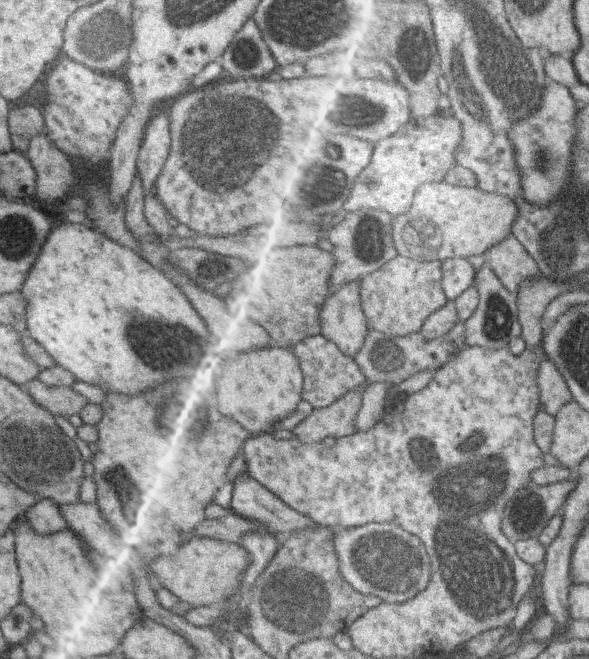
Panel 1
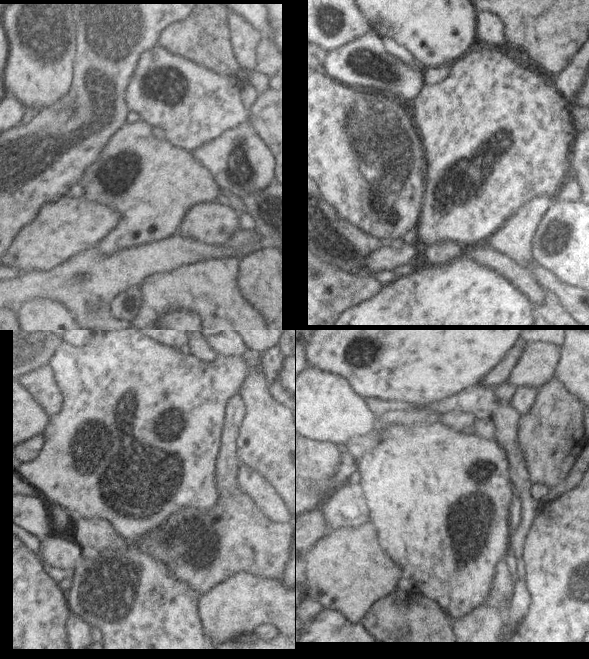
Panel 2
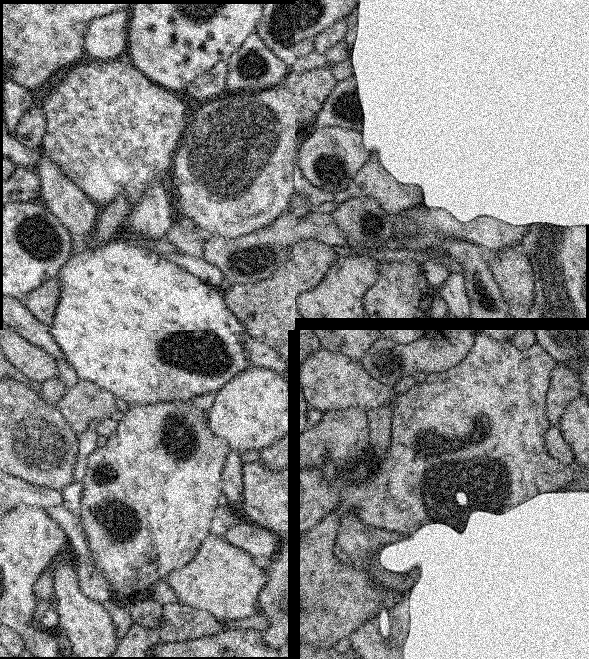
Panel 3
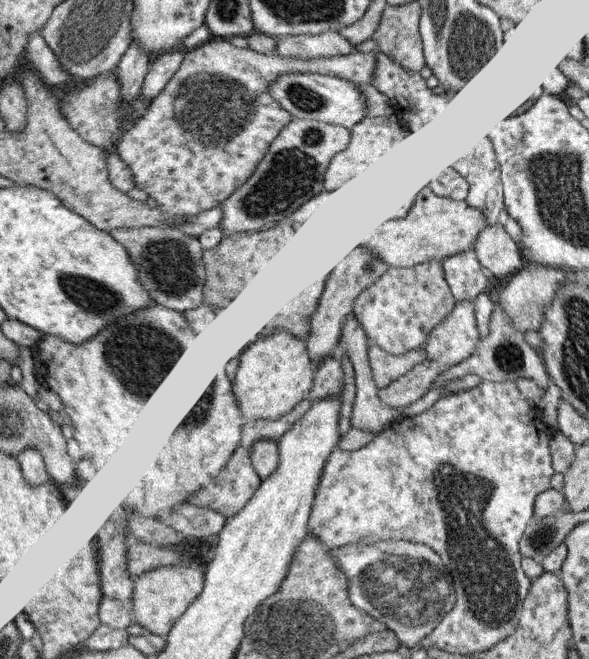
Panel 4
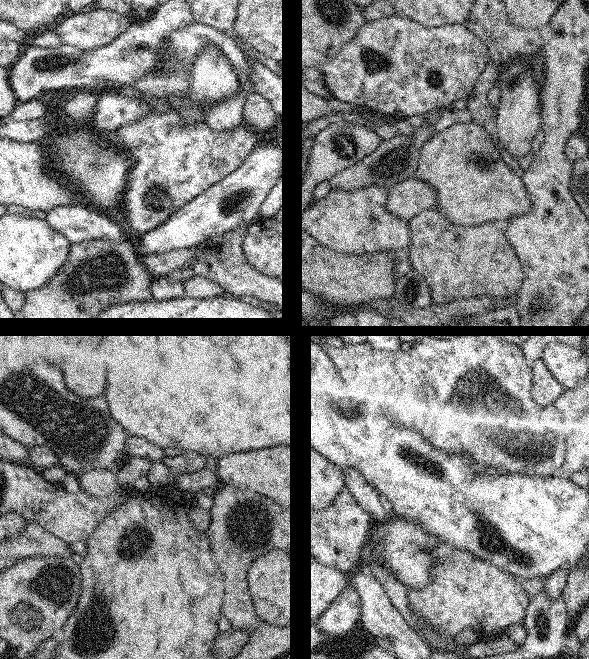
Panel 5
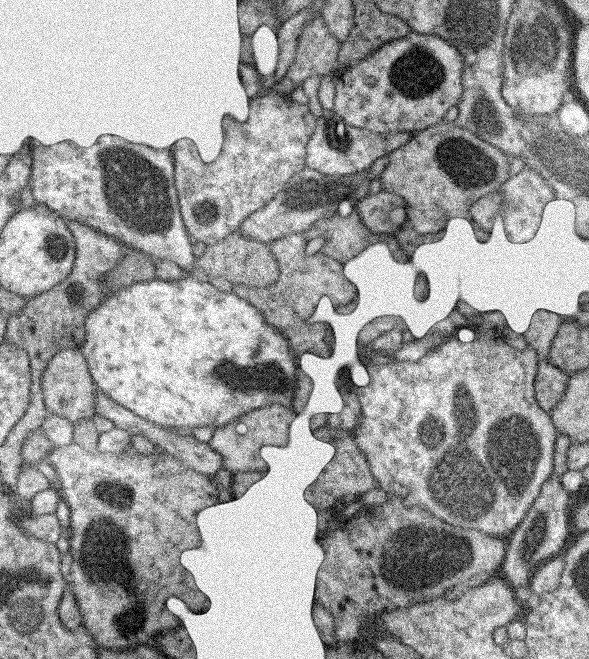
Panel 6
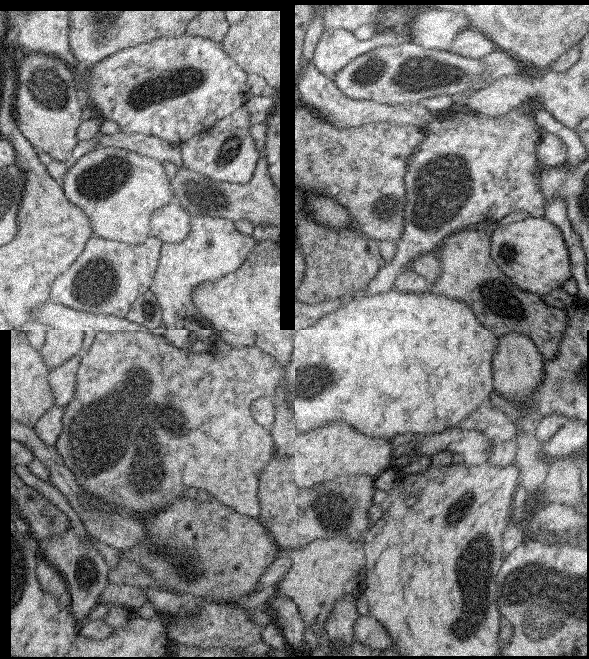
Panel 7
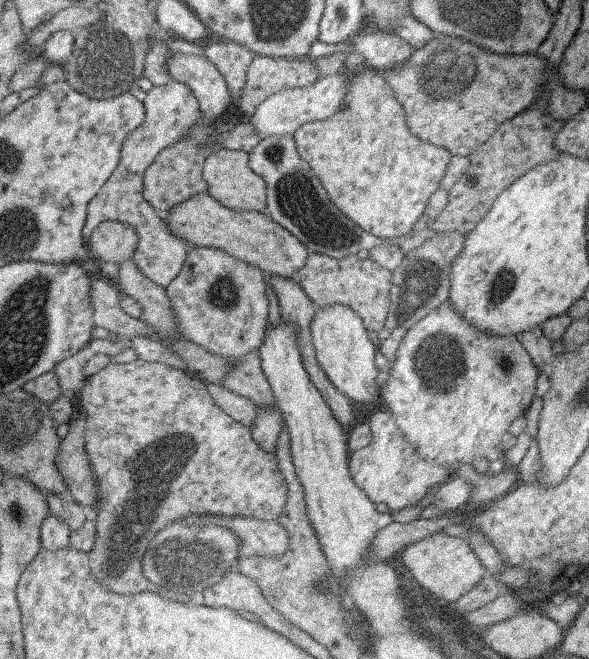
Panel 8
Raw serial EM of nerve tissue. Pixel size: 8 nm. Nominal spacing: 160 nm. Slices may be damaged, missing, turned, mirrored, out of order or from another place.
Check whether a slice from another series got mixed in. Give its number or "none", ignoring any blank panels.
none

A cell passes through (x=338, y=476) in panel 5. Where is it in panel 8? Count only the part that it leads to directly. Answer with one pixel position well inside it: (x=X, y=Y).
(x=341, y=345)

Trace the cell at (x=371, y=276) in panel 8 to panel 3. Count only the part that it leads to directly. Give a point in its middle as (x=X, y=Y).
(x=271, y=310)

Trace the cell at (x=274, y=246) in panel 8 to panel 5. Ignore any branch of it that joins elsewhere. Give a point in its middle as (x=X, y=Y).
(x=563, y=259)

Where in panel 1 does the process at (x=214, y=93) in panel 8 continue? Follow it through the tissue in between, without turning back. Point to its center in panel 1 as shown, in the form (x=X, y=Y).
(x=230, y=143)

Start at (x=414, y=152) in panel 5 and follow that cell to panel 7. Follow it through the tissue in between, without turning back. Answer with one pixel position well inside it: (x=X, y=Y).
(x=258, y=200)

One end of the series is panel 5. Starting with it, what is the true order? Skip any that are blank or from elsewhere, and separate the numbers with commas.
5, 7, 6, 2, 3, 1, 4, 8

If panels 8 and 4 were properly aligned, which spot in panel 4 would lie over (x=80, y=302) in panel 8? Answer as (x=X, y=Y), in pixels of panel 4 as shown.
(x=517, y=304)

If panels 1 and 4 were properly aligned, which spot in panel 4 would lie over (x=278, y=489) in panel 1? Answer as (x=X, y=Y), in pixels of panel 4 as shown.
(x=285, y=513)

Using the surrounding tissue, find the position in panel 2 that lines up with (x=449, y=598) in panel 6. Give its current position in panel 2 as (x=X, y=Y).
(x=150, y=587)

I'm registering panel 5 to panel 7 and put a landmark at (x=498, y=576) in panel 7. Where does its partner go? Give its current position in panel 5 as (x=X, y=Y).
(x=75, y=580)

